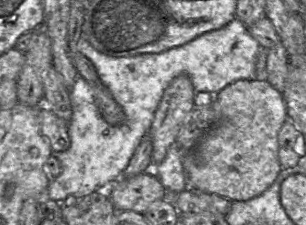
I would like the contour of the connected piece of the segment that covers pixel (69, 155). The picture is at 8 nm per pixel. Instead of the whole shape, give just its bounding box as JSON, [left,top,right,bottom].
[48,17,265,203]

